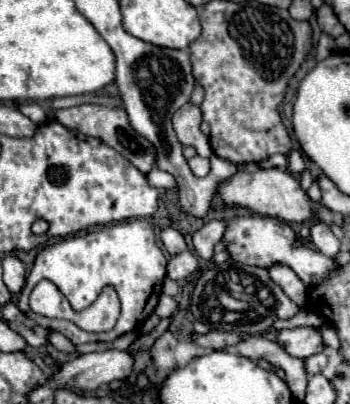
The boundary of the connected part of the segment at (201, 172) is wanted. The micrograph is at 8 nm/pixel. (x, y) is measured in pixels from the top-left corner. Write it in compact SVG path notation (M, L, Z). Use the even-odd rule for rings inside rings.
M194 155L194 157L188 161L188 165L190 165L190 169L192 169L192 173L194 173L196 177L206 177L208 171L210 171L210 159L200 157L200 155Z

